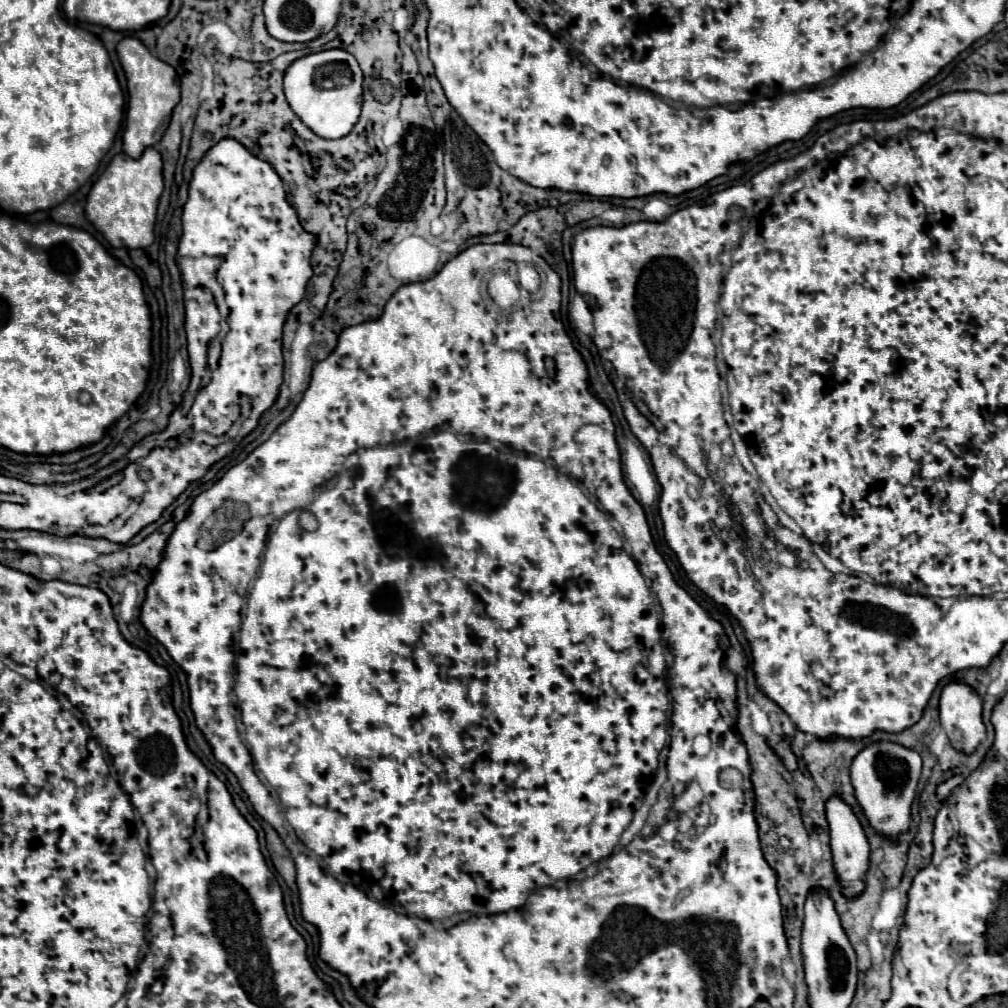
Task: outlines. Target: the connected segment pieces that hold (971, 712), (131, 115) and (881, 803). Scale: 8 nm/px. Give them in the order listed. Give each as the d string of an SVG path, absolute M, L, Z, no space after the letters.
M951 682L941 692L941 728L945 730L949 744L963 754L973 754L985 738L981 706L983 700L965 684Z
M135 36L123 38L117 44L117 54L127 76L127 92L129 92L129 108L123 132L123 152L131 158L139 158L145 152L145 148L161 140L163 132L169 126L171 112L179 102L179 76L175 68L153 56Z
M875 742L859 752L851 764L851 784L855 798L869 820L869 826L883 838L897 840L911 826L911 806L921 776L921 756L893 742Z

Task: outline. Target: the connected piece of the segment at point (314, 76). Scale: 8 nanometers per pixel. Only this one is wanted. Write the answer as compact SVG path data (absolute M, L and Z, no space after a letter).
M327 50L295 60L285 74L285 96L291 110L319 138L337 140L351 132L361 114L363 72L357 60L343 50Z

